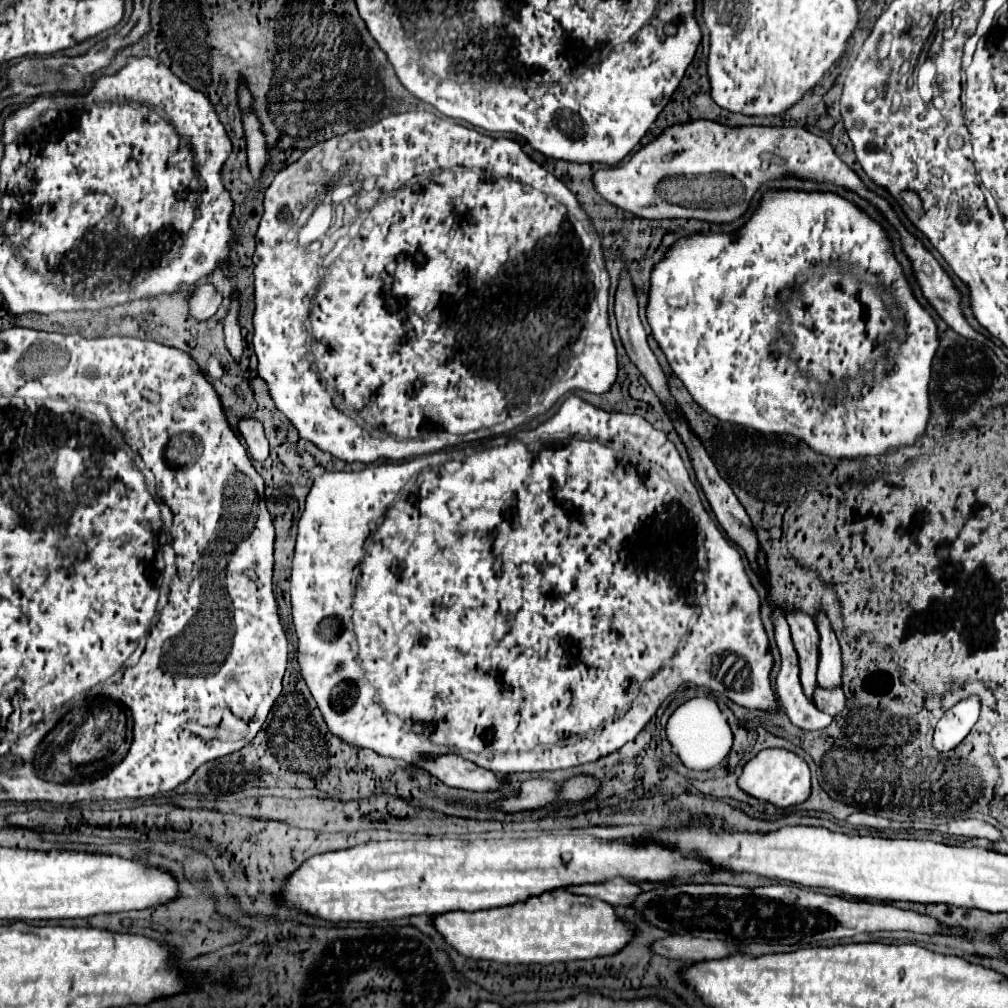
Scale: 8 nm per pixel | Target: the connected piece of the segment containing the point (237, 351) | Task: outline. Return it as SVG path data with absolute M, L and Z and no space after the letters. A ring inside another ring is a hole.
M234 297L230 303L230 311L228 311L228 317L224 321L224 335L226 335L226 349L230 351L232 359L238 363L242 353L244 353L244 343L242 343L241 329L238 327L238 299Z

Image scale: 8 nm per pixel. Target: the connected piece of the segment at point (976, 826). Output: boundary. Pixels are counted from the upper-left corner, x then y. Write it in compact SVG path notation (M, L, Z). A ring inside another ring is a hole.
M958 819L958 821L950 821L950 833L958 835L958 837L984 837L988 841L1000 841L1000 831L996 827L992 827L986 821L978 821L978 819Z

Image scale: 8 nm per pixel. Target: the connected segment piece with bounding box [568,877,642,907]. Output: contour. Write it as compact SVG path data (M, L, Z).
M616 877L616 879L612 879L608 883L600 883L600 885L568 887L568 891L576 893L576 895L586 895L586 897L602 899L602 901L614 905L614 907L628 907L642 893L642 889L640 889L638 883L622 879L622 877Z

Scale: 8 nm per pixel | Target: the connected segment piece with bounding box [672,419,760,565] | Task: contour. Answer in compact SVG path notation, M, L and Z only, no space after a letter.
M672 419L672 423L674 423L674 429L676 429L676 433L680 435L682 443L684 443L686 449L688 449L688 455L690 455L690 461L692 461L692 467L694 467L694 473L696 473L696 479L698 479L698 483L700 483L700 487L702 487L706 499L710 501L710 507L712 507L712 511L714 511L718 523L722 525L722 529L726 531L726 535L728 535L736 545L740 545L740 547L744 549L744 553L746 553L750 565L754 565L756 553L758 553L758 549L760 549L760 543L758 543L758 539L756 539L756 533L754 533L754 529L752 529L752 523L750 523L750 519L748 519L744 507L740 505L740 501L736 499L736 495L732 493L732 489L728 487L728 483L718 475L718 471L716 471L712 459L708 457L704 445L700 445L700 439L692 433L692 429L688 427L688 423L686 423L686 421L680 421L680 419Z

